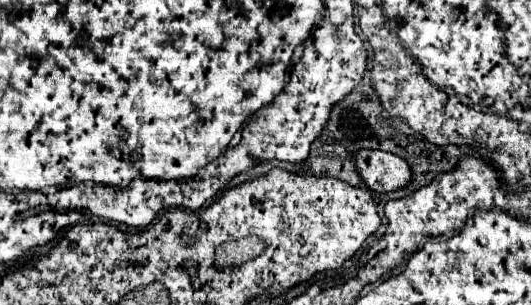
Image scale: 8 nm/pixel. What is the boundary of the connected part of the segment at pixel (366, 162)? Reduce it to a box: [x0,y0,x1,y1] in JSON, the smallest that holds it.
[353,149,411,193]

